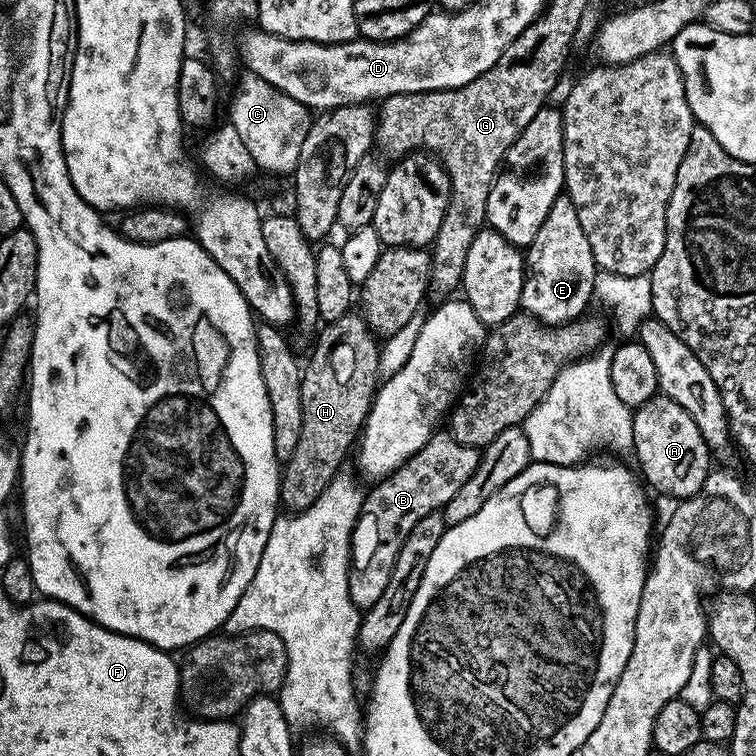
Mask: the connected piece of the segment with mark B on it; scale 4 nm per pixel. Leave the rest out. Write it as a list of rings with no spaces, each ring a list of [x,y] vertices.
[[[433,435],[405,464],[383,480],[375,481],[372,489],[367,489],[363,508],[352,530],[349,562],[349,596],[356,609],[367,610],[378,602],[382,590],[386,590],[386,582],[390,582],[390,570],[394,570],[406,534],[410,534],[426,514],[443,510],[478,466],[481,449],[466,446],[451,435],[440,435]]]

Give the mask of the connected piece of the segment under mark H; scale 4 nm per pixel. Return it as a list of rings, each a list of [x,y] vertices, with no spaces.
[[[350,311],[342,318],[327,321],[319,332],[312,357],[302,368],[302,435],[294,454],[283,461],[280,474],[280,502],[288,510],[313,506],[343,469],[340,467],[348,451],[353,451],[364,430],[372,399],[382,380],[378,337],[363,315]]]

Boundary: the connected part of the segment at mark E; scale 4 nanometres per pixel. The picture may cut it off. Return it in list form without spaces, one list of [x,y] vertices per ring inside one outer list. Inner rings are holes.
[[[562,194],[550,206],[546,222],[538,226],[534,242],[530,242],[524,258],[524,281],[520,308],[545,326],[568,324],[585,315],[588,303],[594,300],[594,282],[597,274],[596,259],[586,242],[578,210],[567,194]]]

